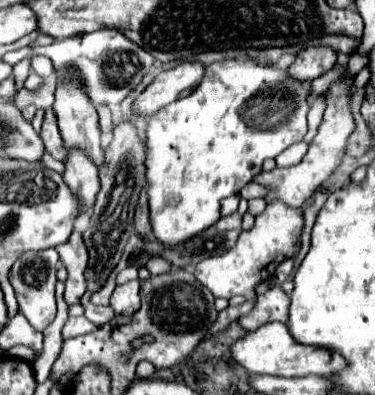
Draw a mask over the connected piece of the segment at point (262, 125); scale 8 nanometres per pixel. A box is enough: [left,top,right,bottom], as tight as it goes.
[145,52,309,247]

